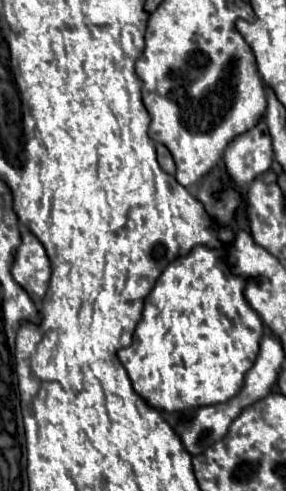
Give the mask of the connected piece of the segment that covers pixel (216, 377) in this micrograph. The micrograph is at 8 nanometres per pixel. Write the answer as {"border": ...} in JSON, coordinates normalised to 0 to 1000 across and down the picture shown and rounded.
{"border":[[[682,501],[654,521],[619,525],[577,546],[507,611],[500,644],[472,668],[458,705],[409,717],[458,770],[465,794],[528,831],[563,839],[668,839],[696,827],[780,823],[850,790],[857,762],[892,741],[906,697],[927,680],[913,648],[850,603],[857,578],[857,566],[801,554],[766,509],[717,501]]]}

